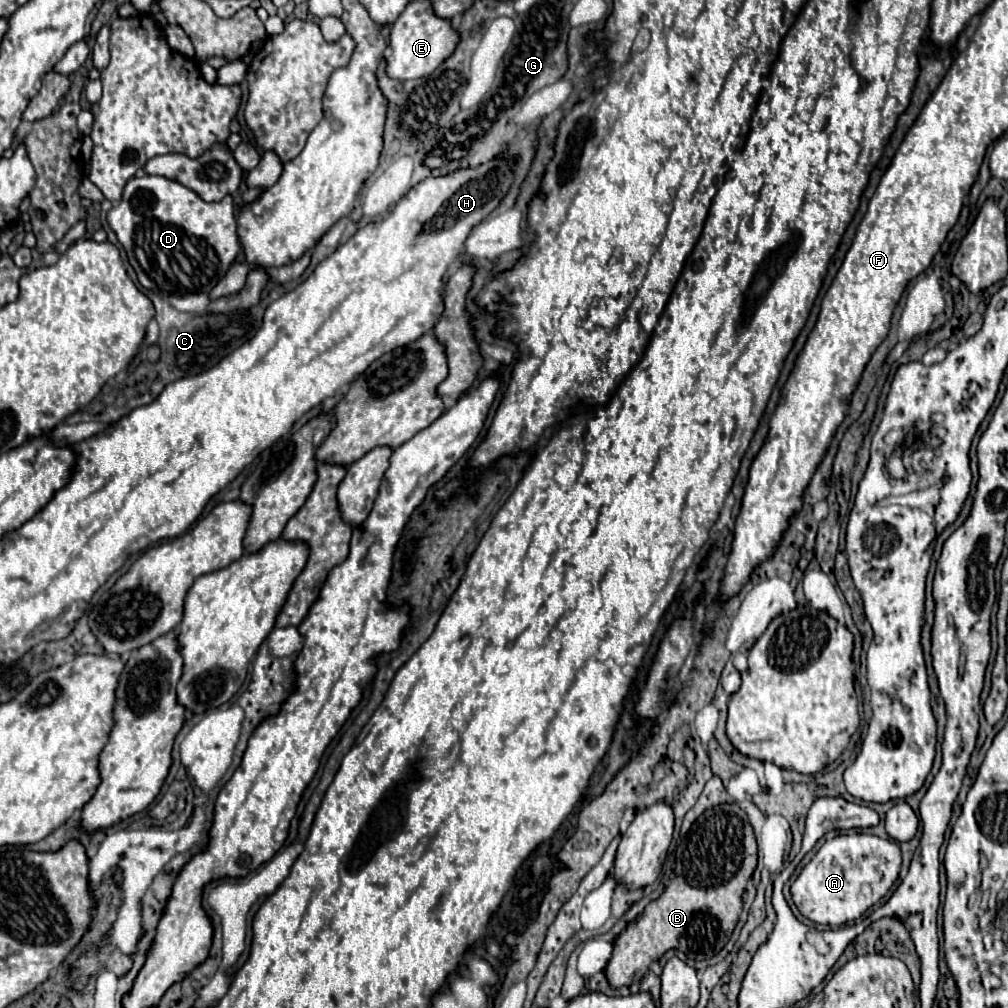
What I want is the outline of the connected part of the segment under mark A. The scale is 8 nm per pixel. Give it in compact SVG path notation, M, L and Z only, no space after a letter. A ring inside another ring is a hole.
M867 833L839 835L825 841L817 855L803 867L791 885L791 895L799 911L821 925L845 925L859 919L869 907L881 901L901 873L901 847L893 839Z

